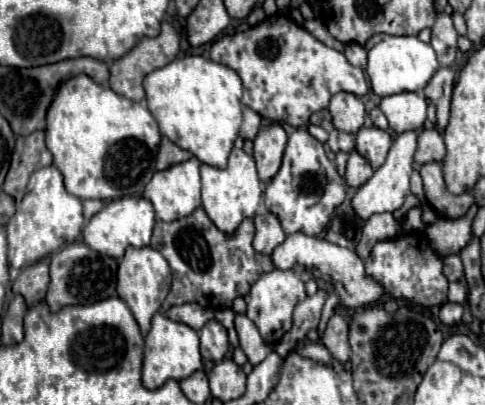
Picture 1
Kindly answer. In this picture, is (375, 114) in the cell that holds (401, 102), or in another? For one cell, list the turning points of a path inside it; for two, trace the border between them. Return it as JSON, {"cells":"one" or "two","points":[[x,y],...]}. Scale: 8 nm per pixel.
{"cells":"two","points":[[377,104],[379,108],[382,110],[382,113],[384,113],[384,115],[386,116],[386,119],[388,120],[390,127],[395,131],[397,135]]}

